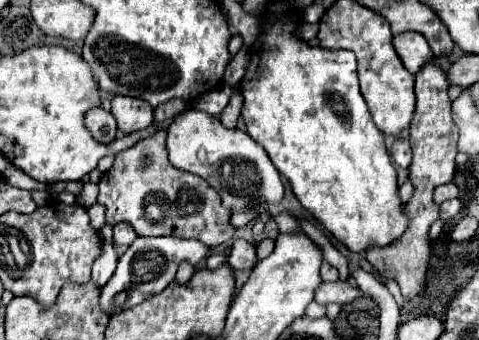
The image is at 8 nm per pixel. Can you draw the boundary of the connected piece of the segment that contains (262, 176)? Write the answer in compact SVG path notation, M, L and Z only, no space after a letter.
M190 109L188 113L182 113L178 115L172 125L168 127L168 139L166 139L166 145L168 145L168 153L170 153L170 163L182 171L188 171L188 173L194 173L202 179L208 181L210 187L214 187L222 199L222 205L236 213L236 211L242 211L242 209L248 209L248 207L256 207L256 203L260 205L274 205L274 203L280 203L284 199L284 185L282 185L282 179L280 179L280 173L278 169L272 165L268 153L246 133L246 131L240 131L240 129L226 129L218 117L212 117L212 115L206 115L202 111L196 111L196 109Z

